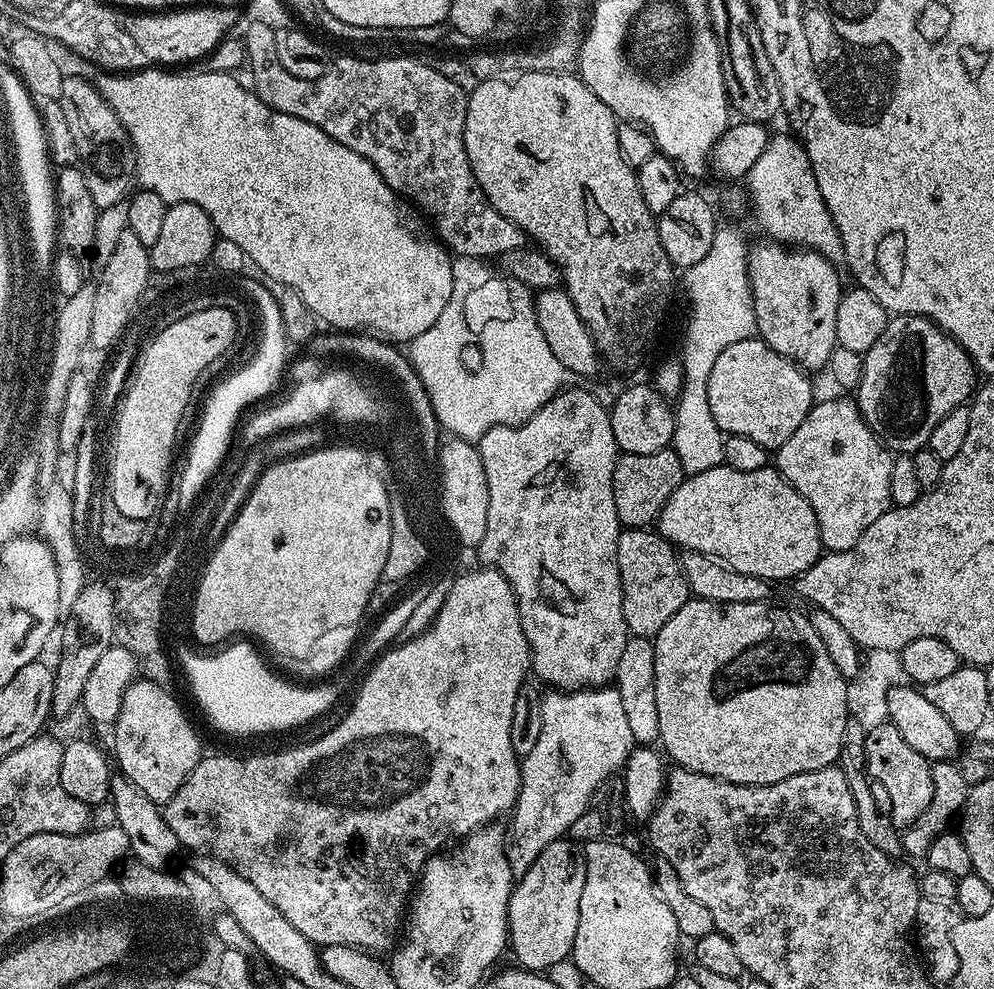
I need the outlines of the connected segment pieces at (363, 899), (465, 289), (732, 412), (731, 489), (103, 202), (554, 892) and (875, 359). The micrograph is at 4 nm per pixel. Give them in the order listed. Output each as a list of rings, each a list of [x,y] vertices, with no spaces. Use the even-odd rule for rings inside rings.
[[[480,566],[477,569],[477,572],[455,577],[444,604],[438,608],[438,614],[432,620],[432,625],[417,640],[408,640],[405,644],[397,643],[389,647],[381,655],[385,656],[376,665],[371,665],[367,673],[368,688],[364,688],[356,711],[331,736],[318,736],[309,744],[300,744],[297,748],[286,749],[285,752],[264,752],[261,756],[248,756],[245,760],[239,760],[236,756],[201,755],[197,763],[198,770],[193,770],[186,782],[182,782],[182,786],[174,794],[174,804],[169,804],[170,810],[162,810],[164,818],[170,818],[170,830],[174,830],[181,845],[186,842],[202,842],[202,826],[218,826],[216,830],[212,830],[214,842],[216,838],[220,838],[220,834],[226,834],[226,848],[218,850],[215,859],[236,868],[239,879],[256,886],[262,898],[274,905],[286,918],[286,922],[290,922],[294,930],[304,934],[311,944],[350,946],[373,954],[391,953],[397,943],[395,932],[402,928],[406,903],[426,861],[437,855],[447,840],[463,841],[465,836],[469,836],[477,828],[489,827],[503,812],[504,815],[511,813],[516,807],[516,799],[520,793],[520,760],[514,754],[512,725],[518,716],[520,687],[524,684],[524,675],[529,675],[530,672],[528,639],[522,630],[520,611],[510,582],[497,568]],[[242,800],[248,806],[248,820],[246,816],[242,816]],[[292,828],[304,828],[304,838],[290,838],[294,834]]]
[[[471,258],[453,259],[452,289],[450,290],[450,302],[446,302],[446,310],[442,310],[442,314],[438,314],[438,322],[434,322],[434,326],[430,326],[430,330],[418,334],[418,338],[411,340],[406,348],[406,355],[412,361],[412,369],[418,374],[422,386],[430,398],[437,425],[441,429],[444,427],[448,431],[447,435],[457,440],[478,442],[486,434],[486,430],[497,428],[499,424],[509,426],[525,424],[539,408],[546,406],[546,402],[550,402],[550,398],[557,396],[570,380],[570,373],[566,370],[566,366],[562,366],[562,362],[558,362],[558,358],[554,358],[554,350],[550,350],[550,345],[546,343],[546,337],[542,334],[542,326],[538,326],[533,289],[527,288],[522,282],[510,278],[495,267],[492,269],[492,266],[491,263]]]
[[[759,338],[734,342],[734,346],[726,346],[722,354],[718,354],[714,362],[714,370],[710,370],[708,383],[708,401],[714,414],[714,422],[718,422],[720,431],[729,436],[754,438],[758,446],[769,450],[781,448],[785,442],[802,426],[806,414],[814,403],[812,384],[808,381],[809,373],[797,364],[778,354],[771,346]]]
[[[722,463],[710,470],[702,470],[693,476],[685,475],[684,481],[674,490],[658,517],[658,531],[677,549],[701,552],[715,556],[728,564],[738,574],[750,574],[759,580],[775,582],[800,576],[814,567],[822,555],[820,527],[814,510],[780,475],[775,467],[746,472],[734,470]]]
[[[72,74],[64,77],[59,102],[62,114],[66,114],[66,123],[70,125],[70,134],[74,134],[86,186],[90,186],[90,194],[94,194],[97,209],[127,200],[134,188],[136,151],[118,114],[114,114],[114,110],[104,101],[91,79],[83,80]]]
[[[567,839],[550,842],[538,858],[526,870],[524,876],[515,881],[512,896],[508,899],[508,943],[510,952],[516,955],[515,963],[529,972],[547,973],[555,963],[569,959],[574,946],[574,934],[578,934],[578,906],[582,898],[582,886],[586,882],[586,866],[583,851],[571,848]]]
[[[893,315],[886,330],[882,330],[882,338],[878,338],[878,342],[863,353],[863,357],[864,369],[860,384],[854,389],[854,399],[870,430],[883,440],[884,447],[893,454],[919,452],[927,445],[930,434],[934,434],[934,426],[938,426],[950,410],[967,405],[978,388],[976,365],[968,357],[968,351],[933,320],[924,316]]]

